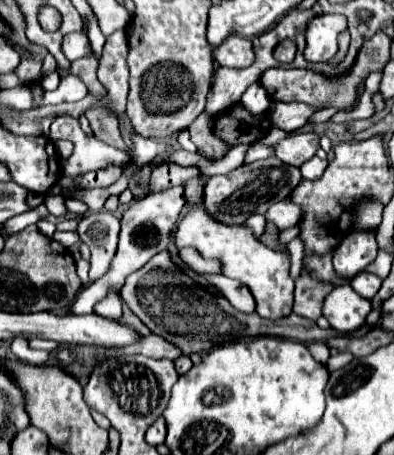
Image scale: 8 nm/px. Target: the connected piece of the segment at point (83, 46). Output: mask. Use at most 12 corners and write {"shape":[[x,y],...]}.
{"shape":[[73,33],[63,39],[63,53],[69,61],[91,51],[87,35]]}

